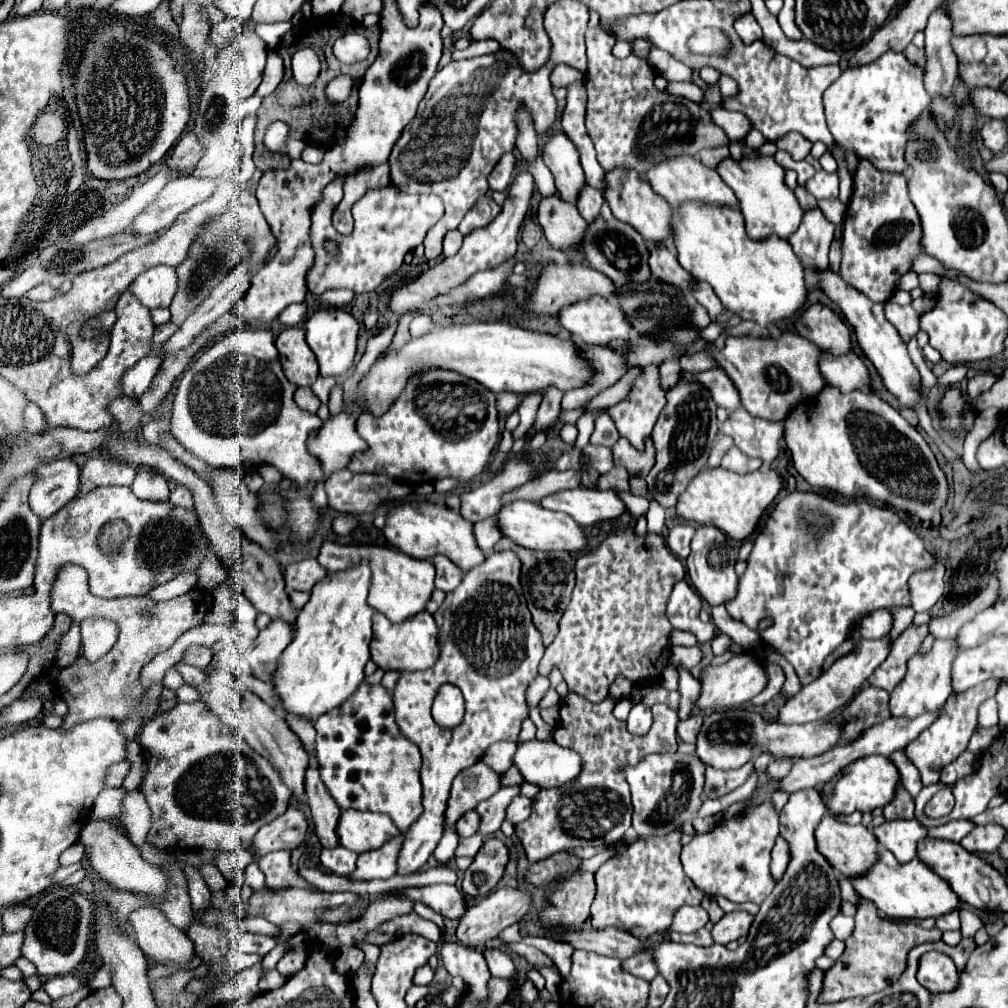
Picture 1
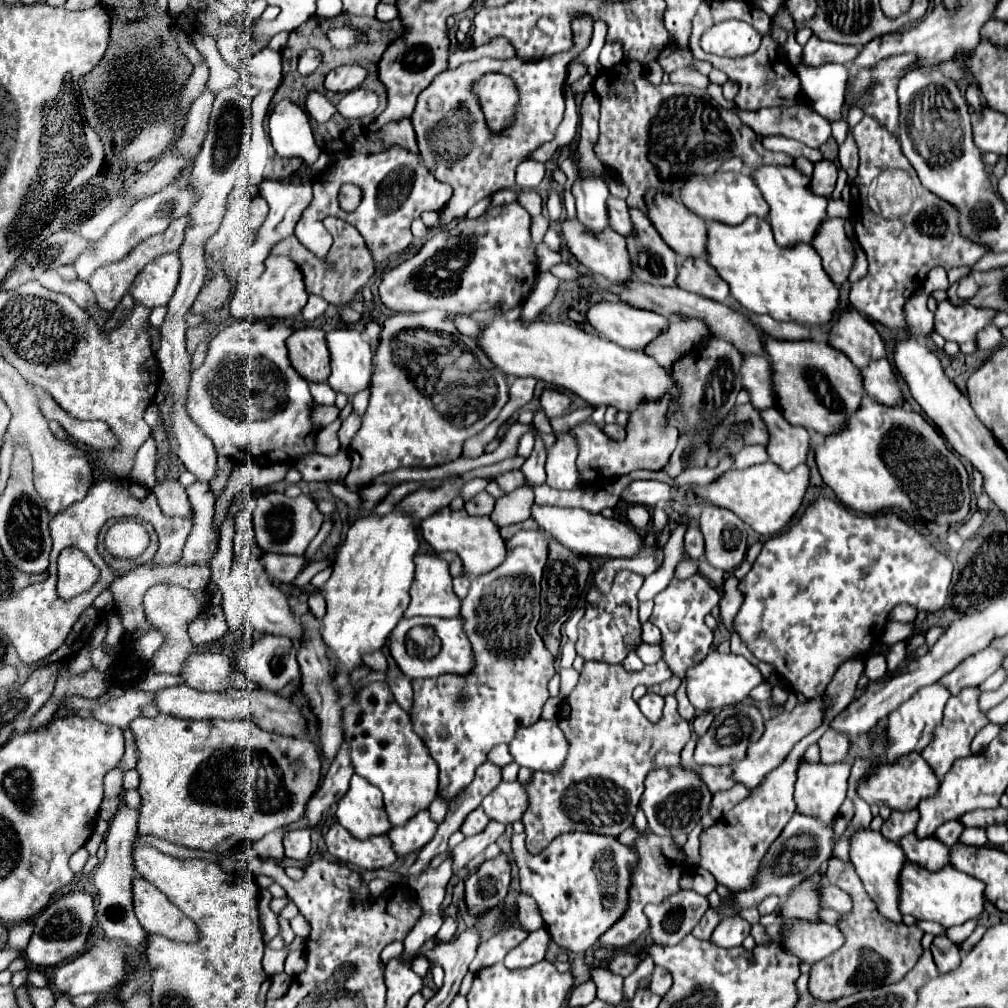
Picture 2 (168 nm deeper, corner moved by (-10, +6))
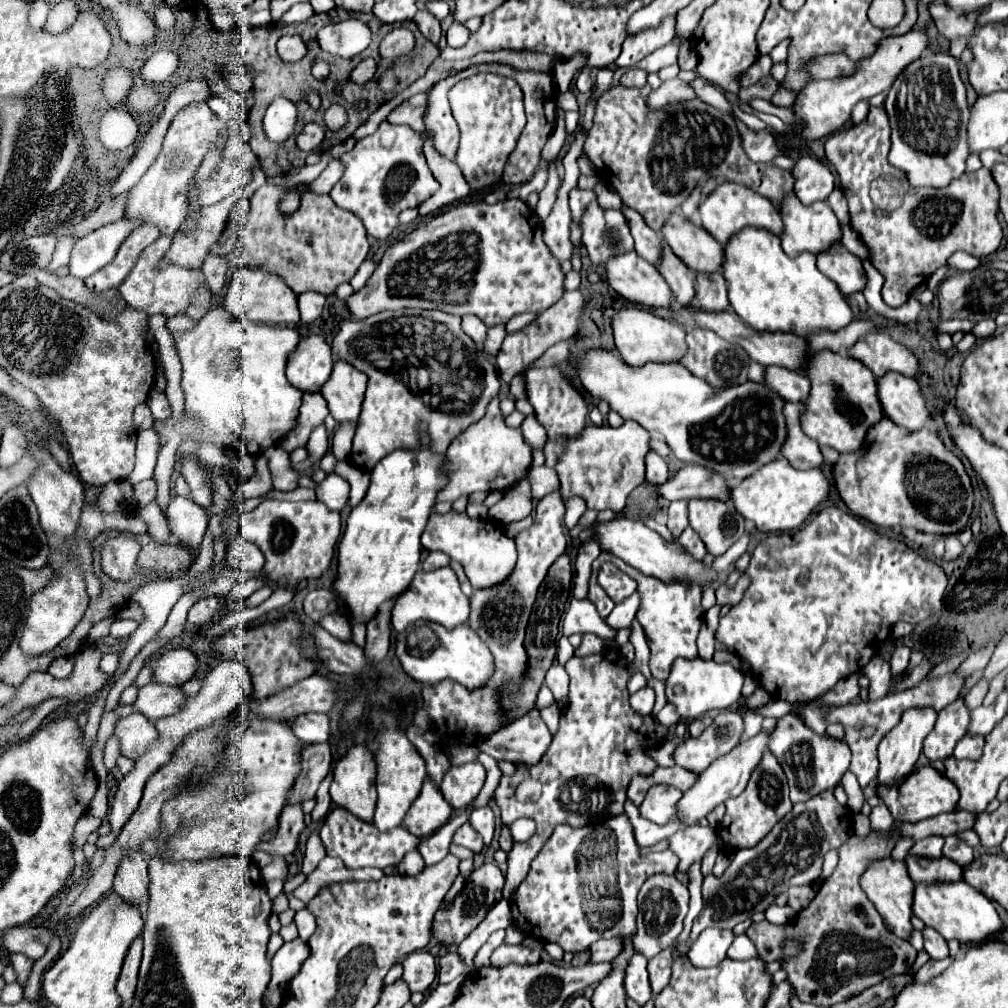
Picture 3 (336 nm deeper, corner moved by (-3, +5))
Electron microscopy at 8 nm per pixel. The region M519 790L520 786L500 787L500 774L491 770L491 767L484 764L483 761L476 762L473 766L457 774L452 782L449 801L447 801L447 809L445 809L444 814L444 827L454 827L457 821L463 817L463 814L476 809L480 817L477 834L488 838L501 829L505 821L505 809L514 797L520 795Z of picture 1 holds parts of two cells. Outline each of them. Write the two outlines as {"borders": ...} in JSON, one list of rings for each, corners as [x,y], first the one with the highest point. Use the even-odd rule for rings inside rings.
{"borders":[[[[483,761],[476,762],[457,774],[452,782],[444,827],[454,827],[463,814],[476,809],[481,801],[491,798],[500,789],[500,774]]],[[[520,786],[500,787],[496,794],[477,805],[476,812],[480,817],[478,835],[488,838],[501,829],[505,821],[505,809],[512,799],[520,795]]]]}

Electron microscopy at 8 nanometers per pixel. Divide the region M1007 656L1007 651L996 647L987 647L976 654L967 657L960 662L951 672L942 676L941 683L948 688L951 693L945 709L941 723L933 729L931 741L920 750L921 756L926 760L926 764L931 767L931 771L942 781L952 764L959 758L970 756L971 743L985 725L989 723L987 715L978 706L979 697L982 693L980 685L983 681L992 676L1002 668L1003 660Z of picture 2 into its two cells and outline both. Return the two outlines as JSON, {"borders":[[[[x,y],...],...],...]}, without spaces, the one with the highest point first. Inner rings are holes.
{"borders":[[[[987,647],[960,662],[951,672],[942,676],[941,683],[951,695],[962,688],[980,687],[983,681],[1002,668],[1007,651],[996,647]]],[[[968,687],[951,695],[943,711],[941,723],[933,729],[931,741],[920,750],[921,756],[939,781],[946,776],[955,760],[972,754],[970,746],[973,739],[989,723],[987,715],[978,706],[981,693],[980,687]]]]}

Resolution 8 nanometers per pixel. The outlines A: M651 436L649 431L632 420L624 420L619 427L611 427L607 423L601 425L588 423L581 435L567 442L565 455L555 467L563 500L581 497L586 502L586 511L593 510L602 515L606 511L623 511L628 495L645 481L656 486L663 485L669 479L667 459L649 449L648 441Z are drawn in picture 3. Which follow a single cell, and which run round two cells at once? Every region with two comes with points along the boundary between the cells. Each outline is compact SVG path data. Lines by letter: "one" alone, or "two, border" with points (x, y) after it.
A: two, border (649, 449), (644, 458), (645, 480)

